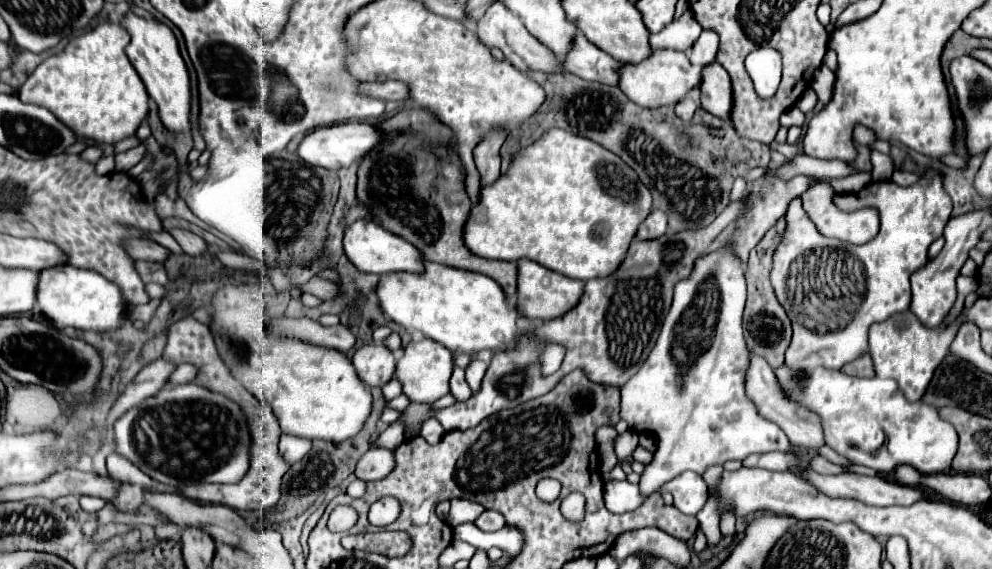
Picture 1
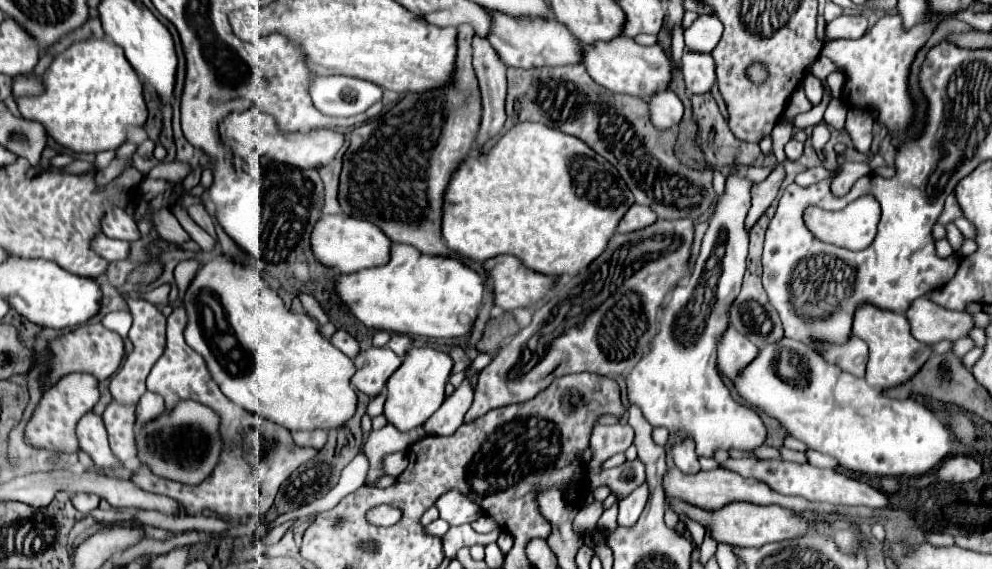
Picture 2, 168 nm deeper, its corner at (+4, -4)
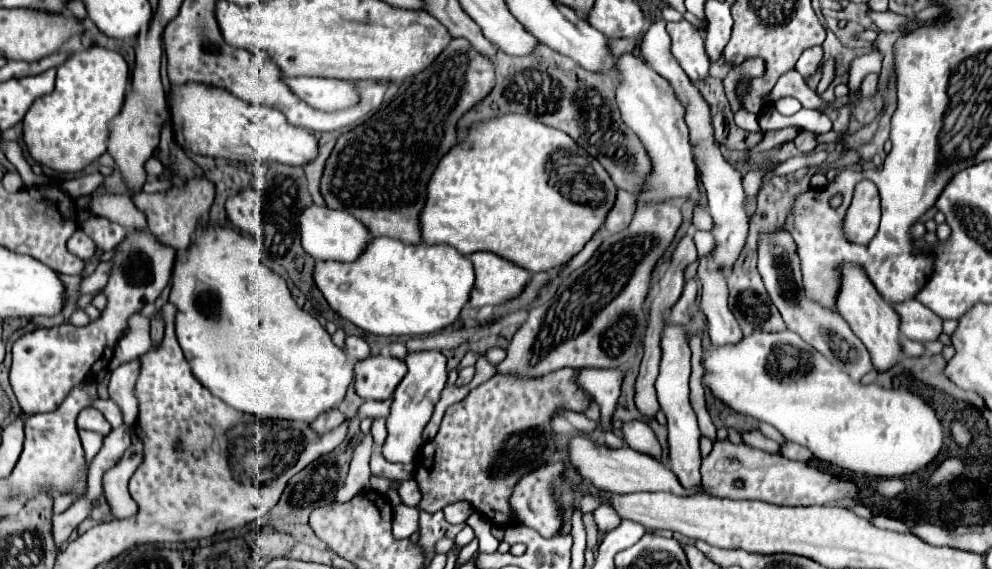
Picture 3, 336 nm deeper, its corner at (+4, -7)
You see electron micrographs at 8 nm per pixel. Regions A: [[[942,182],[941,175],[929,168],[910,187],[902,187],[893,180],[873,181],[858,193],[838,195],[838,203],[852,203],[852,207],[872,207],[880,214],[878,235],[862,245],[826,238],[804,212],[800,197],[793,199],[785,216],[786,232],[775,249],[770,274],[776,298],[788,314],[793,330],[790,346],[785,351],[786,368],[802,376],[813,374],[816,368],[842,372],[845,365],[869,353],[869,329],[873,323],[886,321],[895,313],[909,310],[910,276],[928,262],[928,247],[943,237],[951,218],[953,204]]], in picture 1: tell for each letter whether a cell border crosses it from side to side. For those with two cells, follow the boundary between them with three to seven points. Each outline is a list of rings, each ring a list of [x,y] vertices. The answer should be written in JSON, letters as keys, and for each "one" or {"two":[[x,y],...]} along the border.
{"A":"one"}

